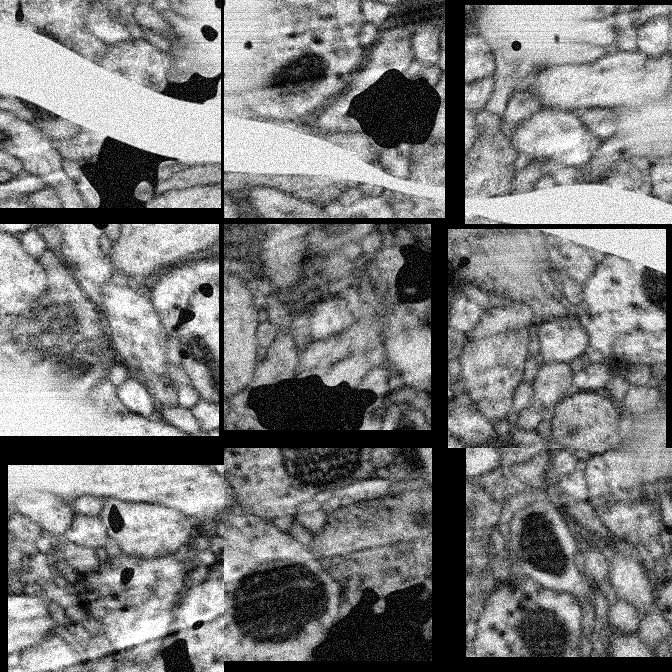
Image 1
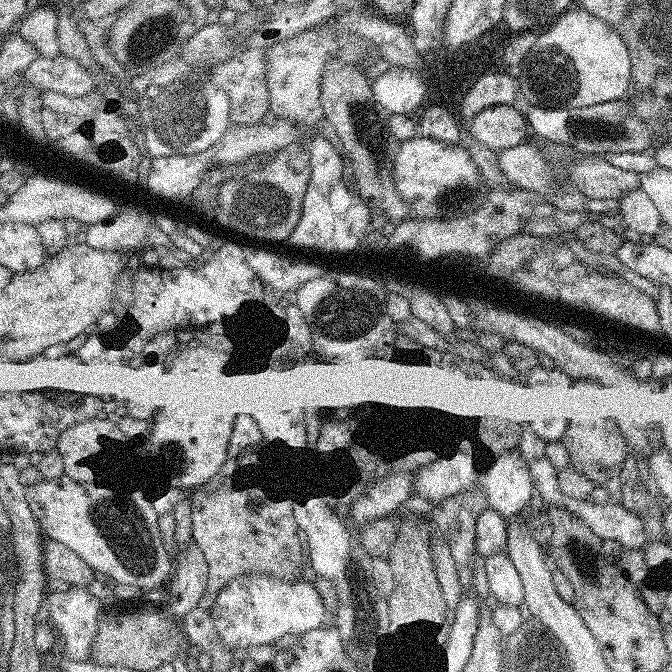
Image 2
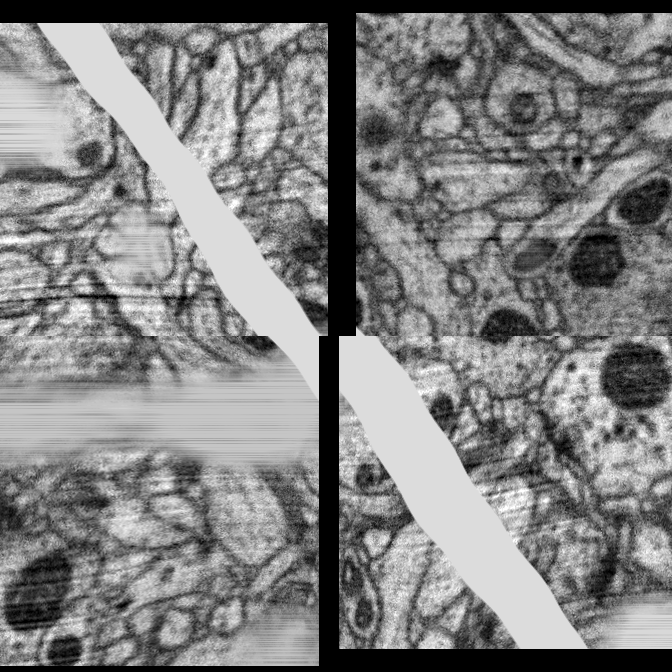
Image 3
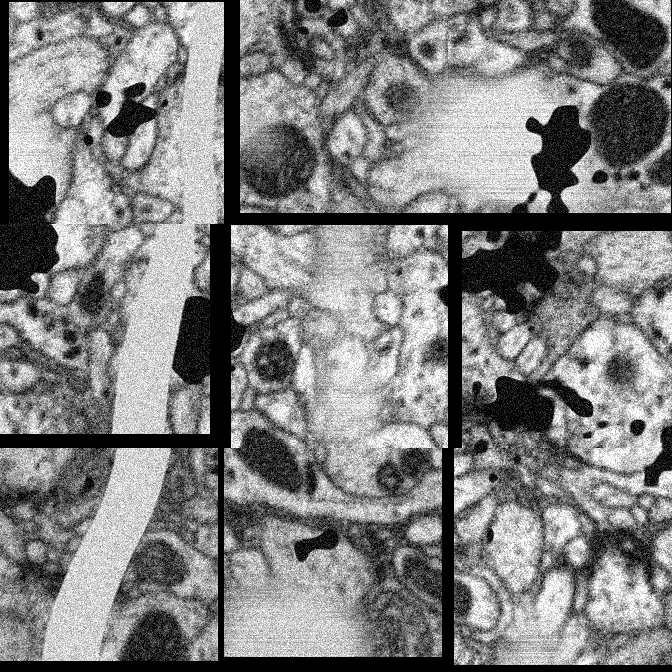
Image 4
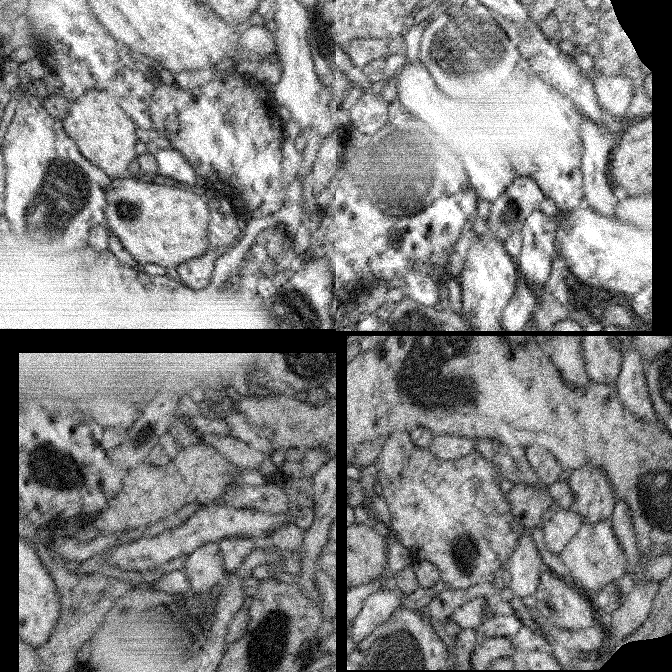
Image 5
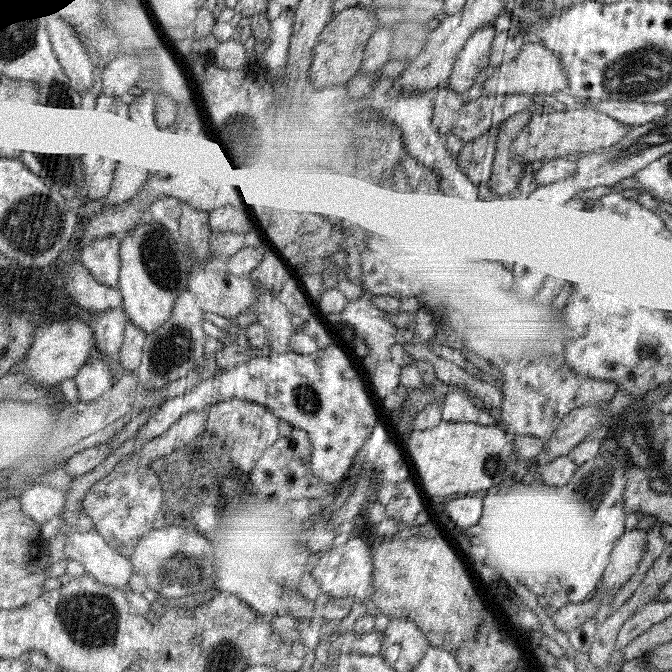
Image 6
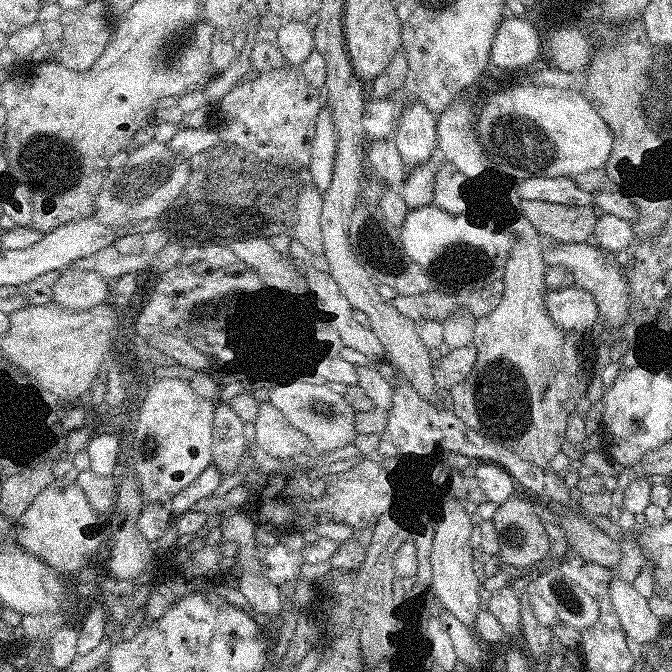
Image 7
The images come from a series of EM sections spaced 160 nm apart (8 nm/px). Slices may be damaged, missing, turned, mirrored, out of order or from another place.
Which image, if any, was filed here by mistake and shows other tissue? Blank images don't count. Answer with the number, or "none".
none

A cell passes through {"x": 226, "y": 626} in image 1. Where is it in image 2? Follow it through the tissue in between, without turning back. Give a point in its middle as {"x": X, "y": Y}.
{"x": 255, "y": 610}

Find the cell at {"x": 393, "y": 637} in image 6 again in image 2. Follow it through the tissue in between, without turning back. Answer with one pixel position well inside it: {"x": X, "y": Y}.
{"x": 20, "y": 247}

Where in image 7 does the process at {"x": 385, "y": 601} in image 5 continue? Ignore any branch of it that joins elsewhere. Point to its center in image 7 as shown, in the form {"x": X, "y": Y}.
{"x": 636, "y": 620}

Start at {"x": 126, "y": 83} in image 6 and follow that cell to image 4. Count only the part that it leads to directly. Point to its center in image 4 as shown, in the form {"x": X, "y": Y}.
{"x": 69, "y": 111}

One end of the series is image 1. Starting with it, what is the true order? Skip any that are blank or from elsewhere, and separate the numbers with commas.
1, 3, 4, 7, 6, 2, 5

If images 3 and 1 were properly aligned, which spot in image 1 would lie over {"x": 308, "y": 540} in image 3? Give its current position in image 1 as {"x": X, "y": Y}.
{"x": 131, "y": 322}

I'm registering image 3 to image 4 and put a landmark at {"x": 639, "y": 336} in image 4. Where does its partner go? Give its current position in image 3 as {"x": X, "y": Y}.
{"x": 660, "y": 350}

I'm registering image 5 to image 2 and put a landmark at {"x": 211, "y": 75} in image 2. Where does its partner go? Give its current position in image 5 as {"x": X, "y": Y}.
{"x": 505, "y": 60}

